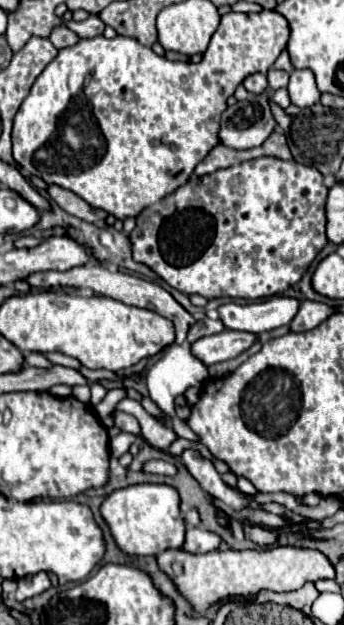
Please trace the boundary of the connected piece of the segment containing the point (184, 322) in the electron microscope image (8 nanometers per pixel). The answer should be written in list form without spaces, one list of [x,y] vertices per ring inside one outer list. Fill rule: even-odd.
[[[93,265],[93,267],[73,267],[73,269],[67,269],[67,271],[43,271],[43,273],[33,273],[31,277],[27,277],[29,285],[31,287],[39,287],[39,289],[51,289],[51,287],[57,287],[57,285],[73,285],[73,287],[79,287],[79,289],[93,289],[95,293],[101,293],[105,297],[113,297],[117,301],[123,301],[127,305],[135,305],[135,307],[141,307],[141,309],[149,309],[149,311],[157,311],[159,315],[171,319],[173,327],[175,327],[175,343],[181,345],[187,337],[187,329],[195,323],[193,315],[189,315],[163,287],[155,285],[155,283],[149,283],[145,279],[139,279],[139,277],[133,277],[133,275],[127,275],[127,273],[121,273],[117,269],[109,269],[105,265]]]

